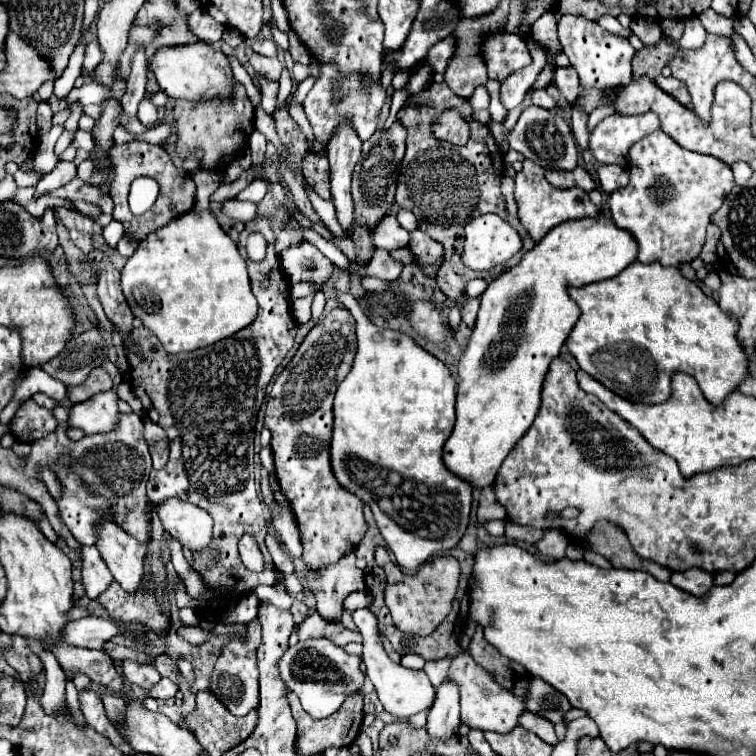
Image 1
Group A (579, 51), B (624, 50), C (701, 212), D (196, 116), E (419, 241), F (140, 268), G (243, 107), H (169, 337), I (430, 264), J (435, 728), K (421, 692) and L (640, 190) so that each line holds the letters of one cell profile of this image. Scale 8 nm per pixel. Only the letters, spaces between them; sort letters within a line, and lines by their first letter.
A B
C L
D G
E I
F H
J
K

